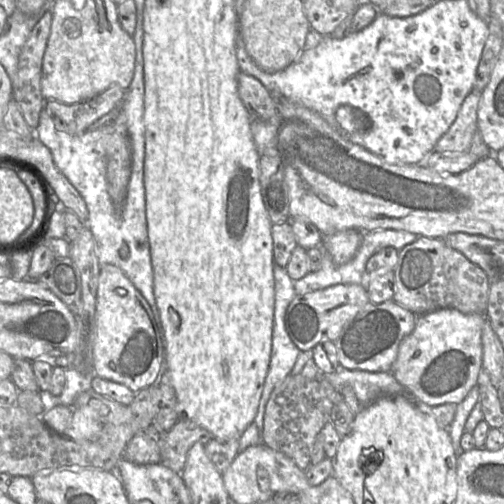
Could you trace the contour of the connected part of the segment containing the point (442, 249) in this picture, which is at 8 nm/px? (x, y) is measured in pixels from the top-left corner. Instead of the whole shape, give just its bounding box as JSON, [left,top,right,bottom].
[393,237,491,316]

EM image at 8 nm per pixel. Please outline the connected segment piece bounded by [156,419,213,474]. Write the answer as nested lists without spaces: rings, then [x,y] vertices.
[[[180,419],[164,434],[158,434],[161,463],[177,474],[181,474],[190,448],[195,443],[205,445],[213,436],[190,419]]]

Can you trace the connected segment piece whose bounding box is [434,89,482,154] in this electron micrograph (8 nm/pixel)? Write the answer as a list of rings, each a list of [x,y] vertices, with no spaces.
[[[475,89],[466,96],[455,121],[436,143],[435,152],[458,154],[469,151],[473,135],[478,129],[477,115],[481,97],[482,91]]]

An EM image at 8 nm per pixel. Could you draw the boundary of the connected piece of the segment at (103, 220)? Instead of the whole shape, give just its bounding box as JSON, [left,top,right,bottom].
[35,50,160,322]

